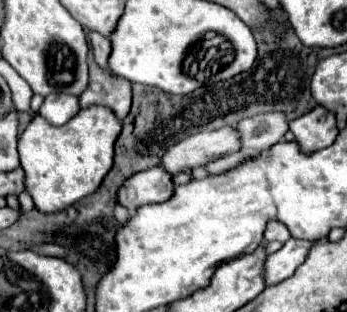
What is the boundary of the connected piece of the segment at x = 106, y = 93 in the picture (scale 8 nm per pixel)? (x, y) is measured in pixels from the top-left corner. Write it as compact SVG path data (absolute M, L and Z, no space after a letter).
M87 33L86 39L89 45L87 58L87 62L89 62L89 86L79 96L79 104L81 104L81 108L93 106L93 104L109 106L117 114L117 118L123 120L131 108L131 82L101 68L94 60Z

